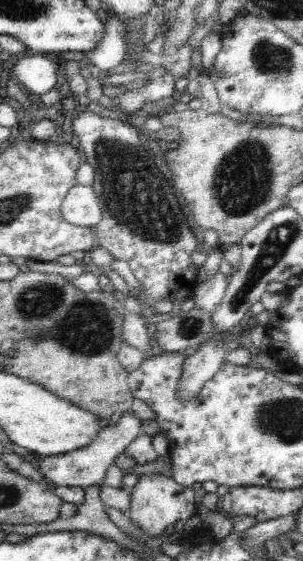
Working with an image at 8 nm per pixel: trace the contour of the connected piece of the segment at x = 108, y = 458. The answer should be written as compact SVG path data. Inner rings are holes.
M130 408L122 413L115 426L104 427L90 445L56 456L38 455L38 462L33 466L56 485L82 486L84 489L96 484L102 485L108 468L114 465L116 456L124 453L124 449L143 434L142 426L145 423L146 421L142 421Z

